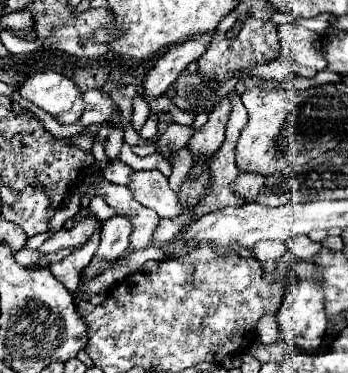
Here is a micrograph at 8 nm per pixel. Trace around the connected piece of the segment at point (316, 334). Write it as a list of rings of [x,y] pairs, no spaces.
[[[297,263],[295,265],[295,281],[289,293],[283,297],[283,305],[277,311],[277,321],[281,329],[281,339],[301,347],[307,353],[313,353],[323,345],[329,319],[325,315],[325,289],[321,283],[321,271],[313,263]]]

